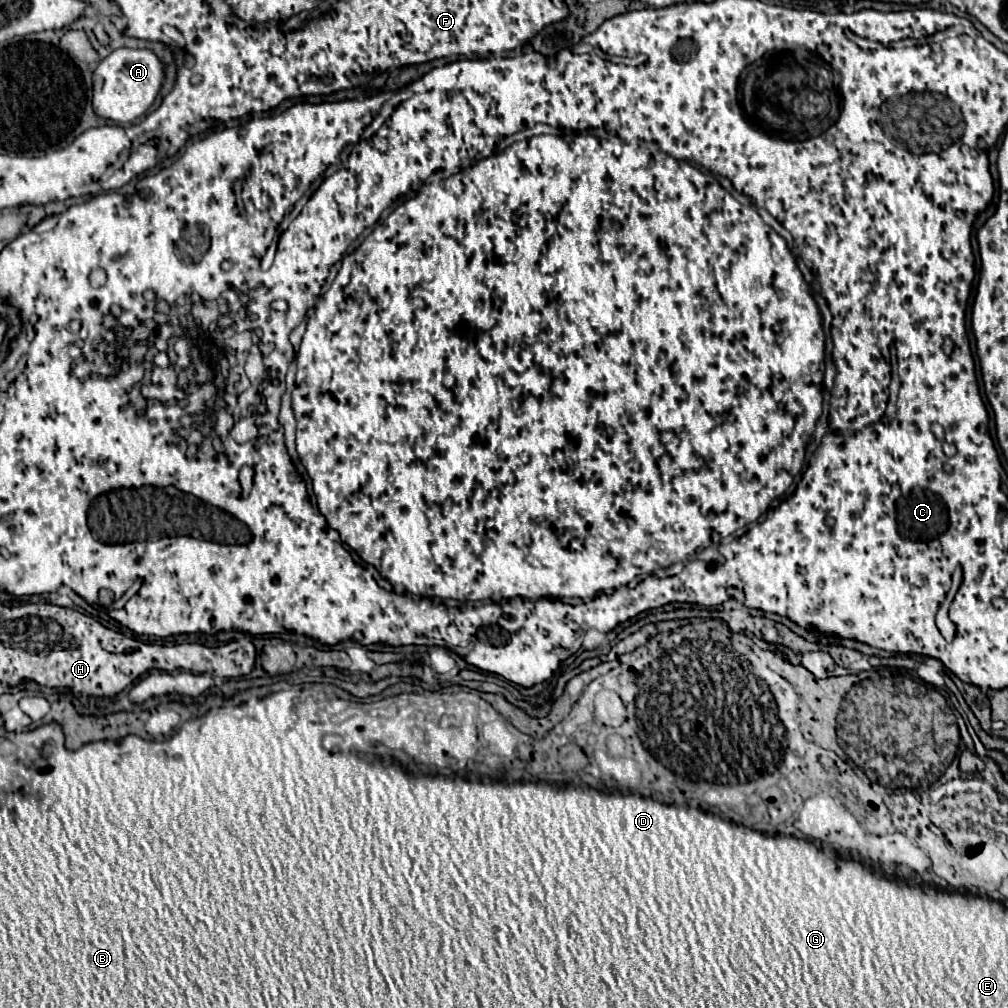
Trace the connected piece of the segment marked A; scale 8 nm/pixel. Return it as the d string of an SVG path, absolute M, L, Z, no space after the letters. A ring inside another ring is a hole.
M117 48L113 50L93 74L93 108L101 118L115 122L133 122L143 116L155 102L165 80L165 64L147 48Z

